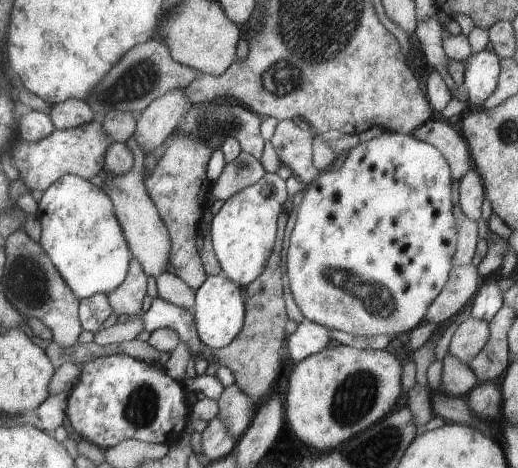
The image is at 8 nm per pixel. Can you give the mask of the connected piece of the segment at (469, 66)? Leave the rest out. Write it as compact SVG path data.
M482 51L470 54L465 60L464 83L468 89L468 99L472 105L479 107L493 95L500 81L501 58L495 51Z

